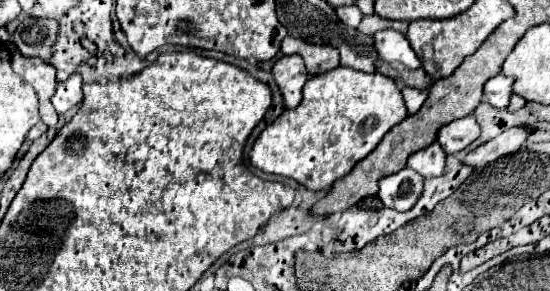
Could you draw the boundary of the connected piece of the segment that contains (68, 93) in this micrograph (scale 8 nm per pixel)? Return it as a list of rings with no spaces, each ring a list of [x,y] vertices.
[[[70,76],[66,82],[60,82],[54,96],[50,98],[52,100],[52,106],[56,108],[58,114],[62,112],[68,112],[70,108],[78,106],[80,104],[80,76]]]

